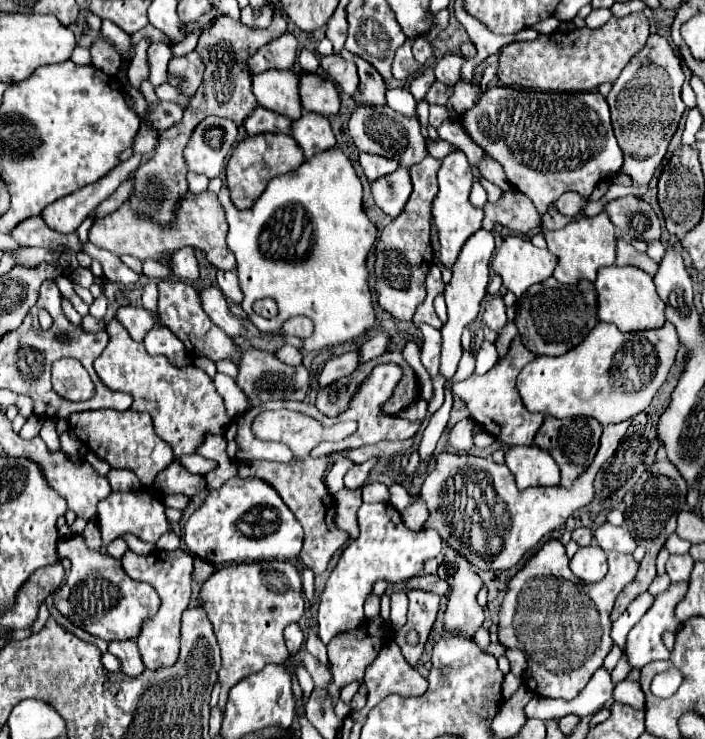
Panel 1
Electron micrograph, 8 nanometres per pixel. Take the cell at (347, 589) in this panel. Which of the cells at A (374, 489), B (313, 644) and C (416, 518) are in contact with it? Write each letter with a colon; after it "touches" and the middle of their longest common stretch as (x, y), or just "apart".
A: touches (375, 502)
B: touches (318, 637)
C: touches (406, 526)

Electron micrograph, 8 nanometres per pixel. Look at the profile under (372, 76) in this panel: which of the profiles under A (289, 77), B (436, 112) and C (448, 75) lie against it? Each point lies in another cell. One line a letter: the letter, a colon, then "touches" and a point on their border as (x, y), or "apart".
A: apart
B: apart
C: apart

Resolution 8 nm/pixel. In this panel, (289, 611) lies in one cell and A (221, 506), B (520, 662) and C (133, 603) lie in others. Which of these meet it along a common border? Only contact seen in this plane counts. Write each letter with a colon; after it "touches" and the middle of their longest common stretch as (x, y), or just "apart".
A: touches (254, 561)
B: apart
C: apart

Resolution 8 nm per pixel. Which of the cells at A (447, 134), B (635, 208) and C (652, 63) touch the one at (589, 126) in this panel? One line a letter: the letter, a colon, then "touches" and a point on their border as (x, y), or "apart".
A: touches (470, 136)
B: apart
C: touches (614, 133)

